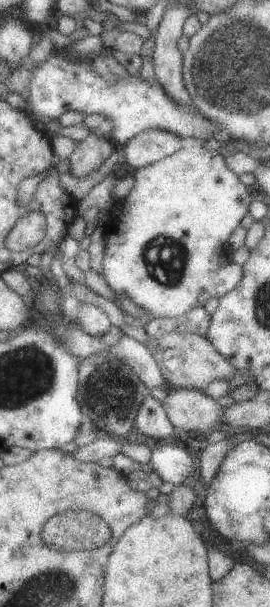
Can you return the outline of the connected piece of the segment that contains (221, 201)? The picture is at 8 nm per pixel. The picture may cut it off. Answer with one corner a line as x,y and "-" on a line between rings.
202,145
186,147
176,151
176,153
172,153
172,155
161,161
155,162
153,165
148,165
138,170
131,170
131,173
133,175
132,179
134,179
134,187
132,187
131,193
128,193
124,200
112,207
110,219
105,225
106,251
104,252
101,275
116,296
124,295
124,297
132,299
136,306
146,309
152,315
152,318
176,317
176,315
182,315
182,313
190,311
192,307
203,307
210,297
222,298
234,287
240,285
240,281
244,277
244,267
233,262
224,265
220,261
220,257
222,257
222,253
229,250
230,235
234,232
234,229
241,225
242,219
249,212
252,197
248,192
248,187
243,185
239,176
227,167
225,158
220,155
217,149

